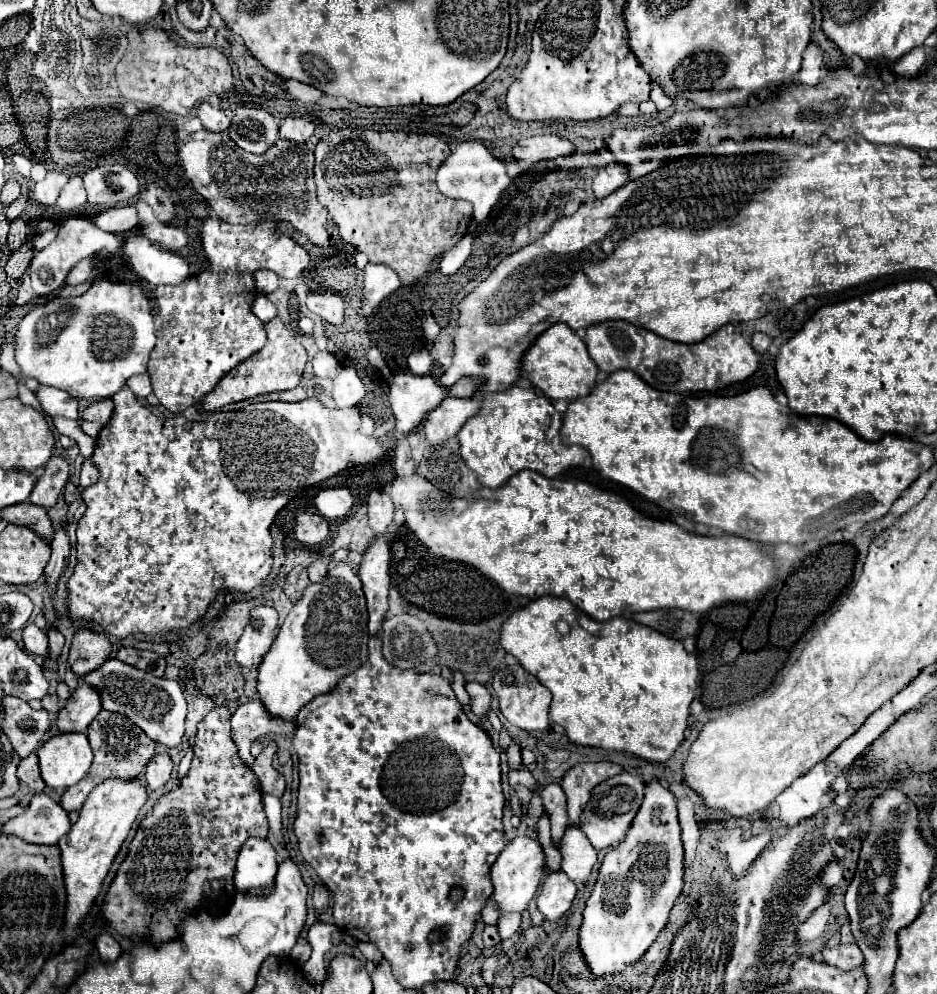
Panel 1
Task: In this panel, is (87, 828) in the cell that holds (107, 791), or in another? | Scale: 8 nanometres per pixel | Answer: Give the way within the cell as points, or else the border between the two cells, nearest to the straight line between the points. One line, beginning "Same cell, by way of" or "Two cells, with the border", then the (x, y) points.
Same cell, by way of (99, 791), (87, 813)

